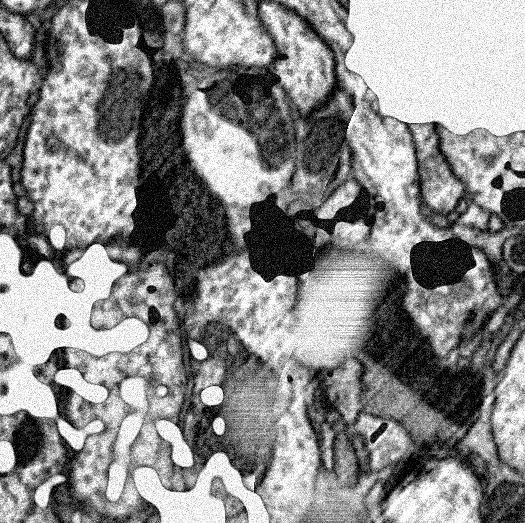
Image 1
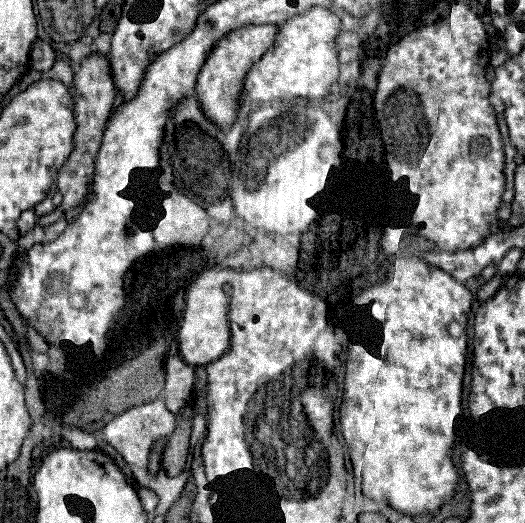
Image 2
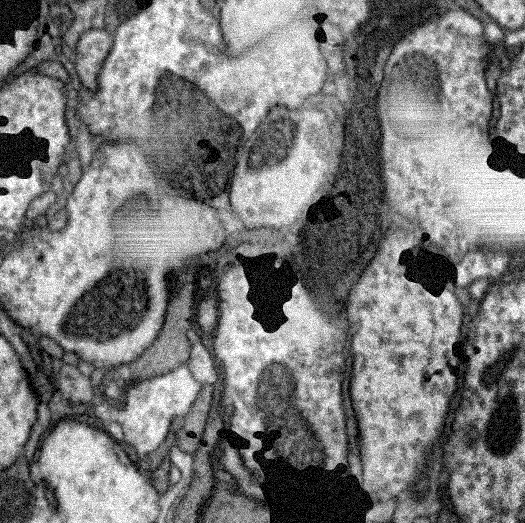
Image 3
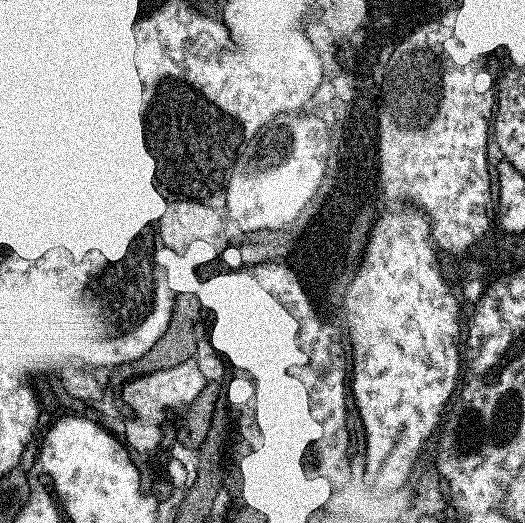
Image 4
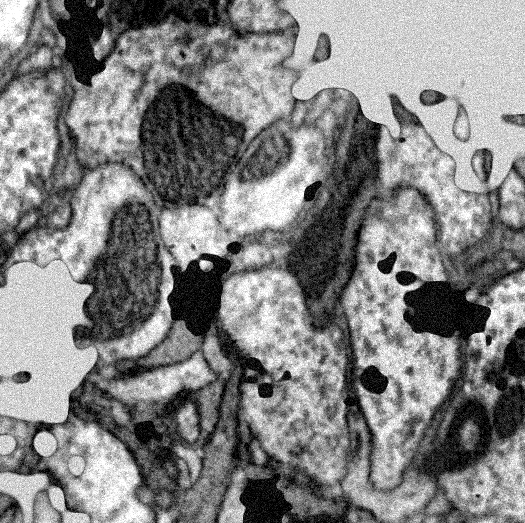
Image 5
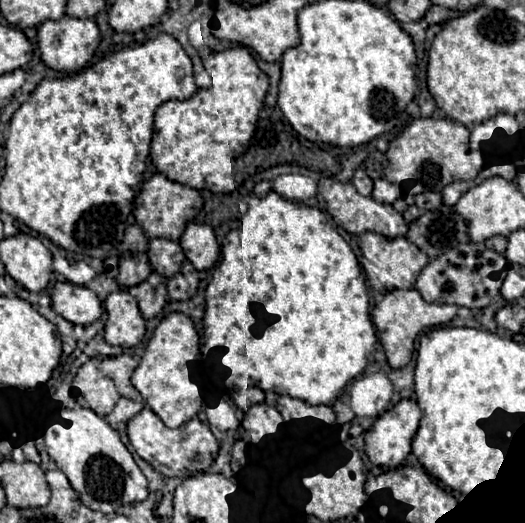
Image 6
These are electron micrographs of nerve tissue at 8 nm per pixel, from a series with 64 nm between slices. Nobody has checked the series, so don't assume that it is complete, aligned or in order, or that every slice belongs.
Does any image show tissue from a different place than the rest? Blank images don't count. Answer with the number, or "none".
6

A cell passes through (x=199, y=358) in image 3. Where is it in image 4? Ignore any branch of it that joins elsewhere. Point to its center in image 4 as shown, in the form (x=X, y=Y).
(x=208, y=359)

